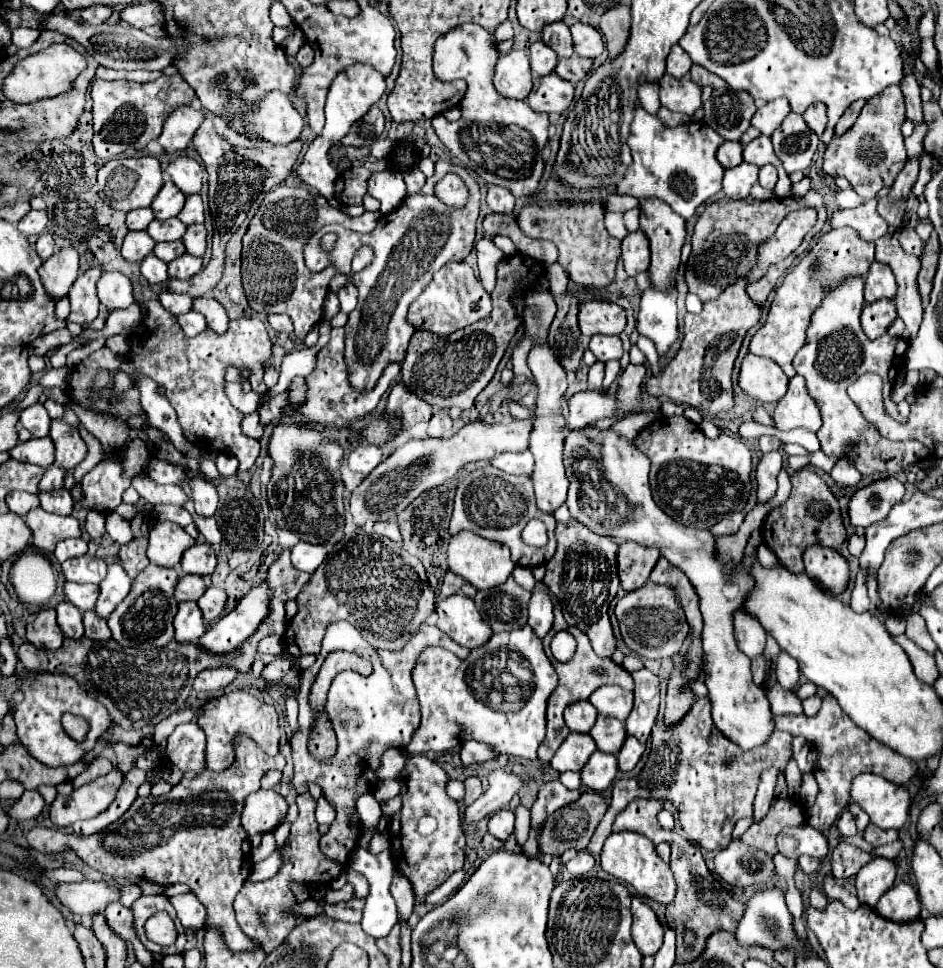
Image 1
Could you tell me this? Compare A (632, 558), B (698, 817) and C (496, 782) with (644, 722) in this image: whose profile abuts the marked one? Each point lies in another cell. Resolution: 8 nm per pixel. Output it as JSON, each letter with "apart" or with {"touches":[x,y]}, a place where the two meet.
{"A":"apart","B":{"touches":[651,729]},"C":"apart"}

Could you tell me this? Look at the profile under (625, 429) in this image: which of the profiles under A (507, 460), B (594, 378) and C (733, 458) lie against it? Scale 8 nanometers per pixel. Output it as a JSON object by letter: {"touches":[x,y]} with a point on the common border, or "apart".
{"A":"apart","B":"apart","C":{"touches":[646,426]}}

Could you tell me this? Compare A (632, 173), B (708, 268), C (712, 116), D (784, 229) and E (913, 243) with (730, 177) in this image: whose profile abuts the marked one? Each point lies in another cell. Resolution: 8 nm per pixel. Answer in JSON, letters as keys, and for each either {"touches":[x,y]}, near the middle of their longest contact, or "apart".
{"A":{"touches":[721,180]},"B":{"touches":[736,199]},"C":"apart","D":"apart","E":"apart"}

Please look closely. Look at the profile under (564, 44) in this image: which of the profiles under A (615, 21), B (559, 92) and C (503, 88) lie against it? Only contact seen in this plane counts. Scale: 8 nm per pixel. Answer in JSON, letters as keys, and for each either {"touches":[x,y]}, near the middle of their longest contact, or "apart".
{"A":"apart","B":"apart","C":"apart"}

